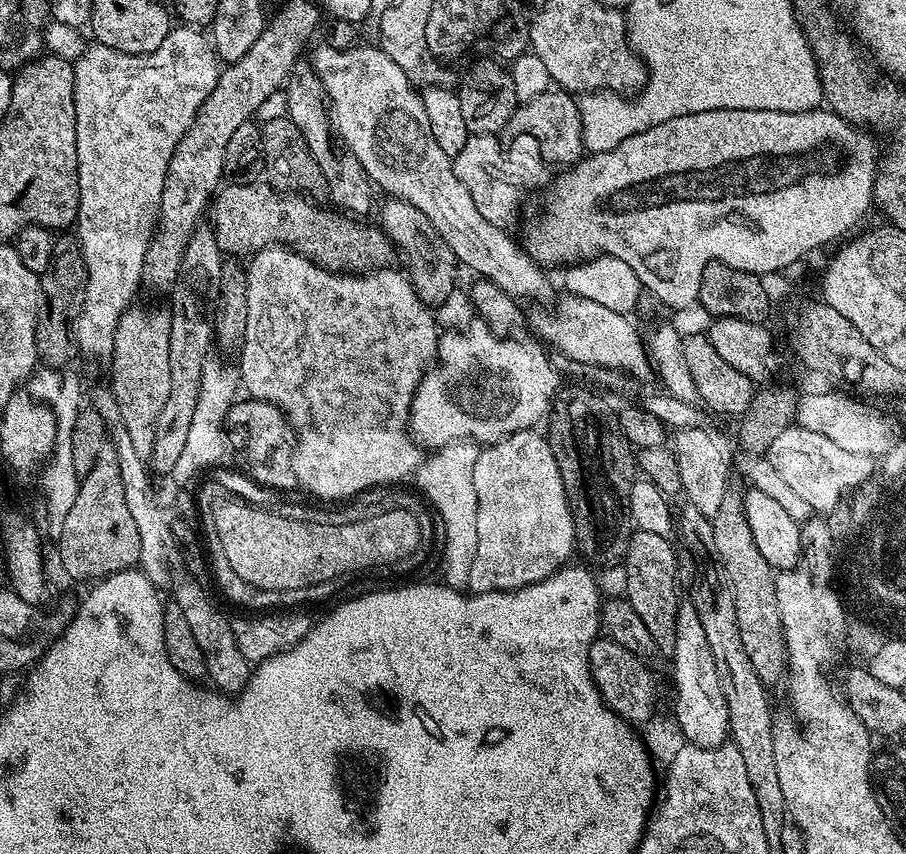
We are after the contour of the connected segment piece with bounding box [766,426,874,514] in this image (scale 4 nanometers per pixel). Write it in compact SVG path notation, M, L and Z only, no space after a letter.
M789 426L782 430L770 442L766 458L782 479L808 503L813 513L819 514L823 508L833 508L841 503L841 489L846 484L865 481L869 471L874 467L873 457L866 454L854 454L830 442L823 434L814 434L814 430L806 430L799 426Z

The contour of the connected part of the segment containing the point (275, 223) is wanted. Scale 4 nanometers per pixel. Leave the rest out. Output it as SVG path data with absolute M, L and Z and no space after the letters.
M271 183L264 184L232 184L221 187L215 193L210 204L210 227L216 236L216 241L221 253L234 252L238 256L247 257L249 254L261 252L271 244L282 244L286 248L304 256L307 260L322 266L331 272L343 272L345 274L363 274L375 272L378 268L389 267L397 259L396 245L391 238L384 233L383 228L375 223L364 224L363 219L353 218L331 207L319 208L319 203L313 202L304 194L289 194L283 190L277 190Z

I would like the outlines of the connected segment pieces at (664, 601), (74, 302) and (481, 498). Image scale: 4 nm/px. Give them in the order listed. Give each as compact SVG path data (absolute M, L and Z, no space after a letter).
M636 530L628 539L628 548L624 552L622 569L624 568L623 599L634 606L638 618L650 630L650 638L654 638L657 649L664 654L671 653L676 644L676 623L682 603L681 597L676 597L676 548L667 536L646 534Z
M72 234L61 236L55 241L49 265L40 276L44 303L40 317L36 320L36 354L47 367L64 370L69 367L67 364L78 356L76 338L73 335L73 321L79 318L79 311L82 310L87 270L77 237Z
M527 428L497 444L481 447L478 462L474 462L474 494L478 498L478 550L468 579L468 588L473 593L513 592L554 575L571 561L568 559L572 552L574 556L576 527L558 462L543 431Z

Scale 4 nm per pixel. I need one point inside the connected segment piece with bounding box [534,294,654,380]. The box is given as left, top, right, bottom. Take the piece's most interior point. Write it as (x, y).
(586, 332)

